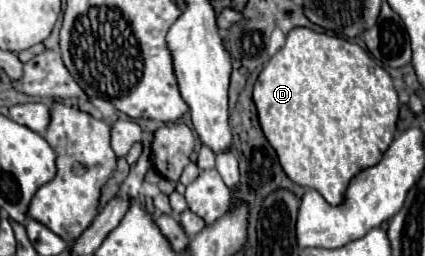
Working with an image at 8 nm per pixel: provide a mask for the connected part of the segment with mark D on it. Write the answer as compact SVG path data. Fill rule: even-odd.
M294 28L288 32L286 36L286 44L270 58L270 62L264 66L264 70L260 72L258 76L258 82L254 84L254 104L258 108L258 118L260 118L260 126L266 134L266 138L270 140L272 148L276 150L278 154L278 160L282 170L286 172L286 176L296 182L298 186L302 188L314 188L316 192L322 194L322 198L330 204L330 206L340 206L344 204L344 198L346 198L346 188L348 184L352 182L352 178L366 170L366 168L372 168L376 166L384 152L388 150L388 146L392 144L394 140L394 132L396 132L396 122L398 122L398 94L396 94L396 88L394 88L394 82L390 78L390 74L384 70L384 68L374 60L366 50L362 50L358 44L354 42L348 42L346 38L334 33L329 32L314 32L310 28Z

